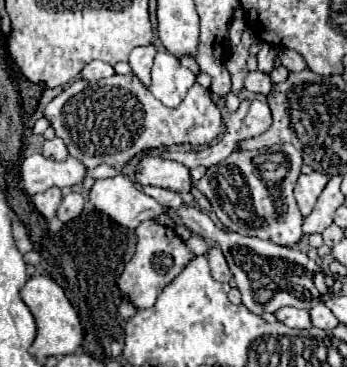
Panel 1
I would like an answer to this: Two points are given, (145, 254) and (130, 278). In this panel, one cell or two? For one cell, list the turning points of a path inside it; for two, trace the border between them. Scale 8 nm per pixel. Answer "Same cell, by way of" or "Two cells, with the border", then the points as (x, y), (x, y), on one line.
Same cell, by way of (137, 267)

